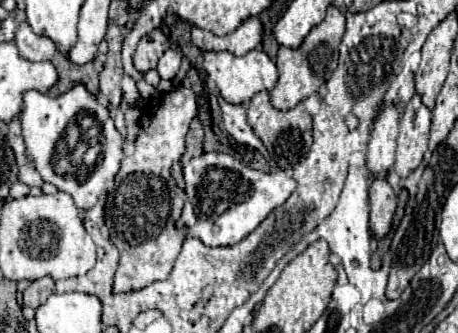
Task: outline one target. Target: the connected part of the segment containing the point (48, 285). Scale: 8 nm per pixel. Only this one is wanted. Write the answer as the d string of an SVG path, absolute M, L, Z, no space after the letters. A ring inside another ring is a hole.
M42 277L42 279L36 279L36 281L32 281L28 287L26 287L26 291L22 293L24 295L24 301L22 301L22 305L28 305L28 307L40 307L46 299L48 299L48 295L50 293L54 293L54 279L52 277Z

